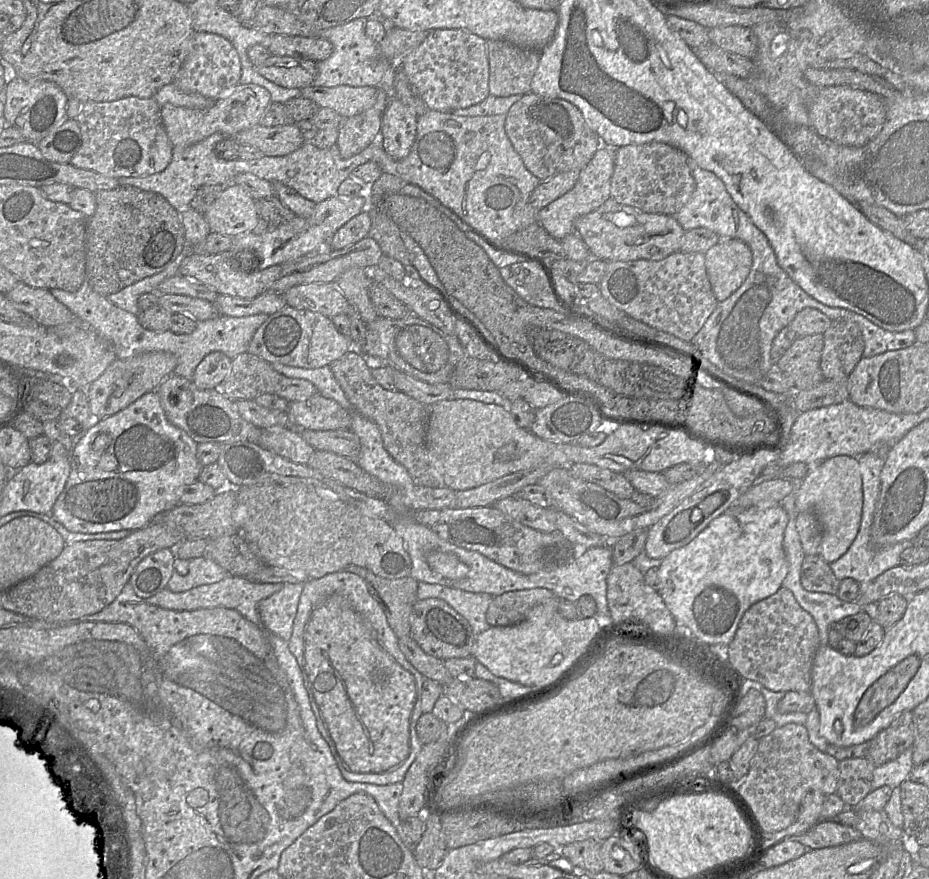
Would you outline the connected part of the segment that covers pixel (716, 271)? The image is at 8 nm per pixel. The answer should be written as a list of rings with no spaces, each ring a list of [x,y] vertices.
[[[721,239],[704,256],[712,291],[722,302],[746,280],[753,261],[751,250],[741,240]]]

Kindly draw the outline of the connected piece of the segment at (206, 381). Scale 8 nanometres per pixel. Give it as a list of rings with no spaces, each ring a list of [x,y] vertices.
[[[211,352],[199,363],[191,380],[200,390],[219,389],[231,370],[231,363],[225,354]]]

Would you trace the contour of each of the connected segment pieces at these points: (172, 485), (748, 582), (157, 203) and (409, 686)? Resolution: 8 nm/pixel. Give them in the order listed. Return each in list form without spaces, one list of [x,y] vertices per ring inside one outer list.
[[[156,391],[148,392],[122,411],[96,421],[71,452],[69,478],[51,511],[57,521],[71,532],[138,530],[153,522],[159,513],[181,504],[184,489],[198,480],[203,468],[197,458],[198,444],[169,422]]]
[[[782,505],[769,508],[732,506],[687,545],[673,550],[658,570],[658,593],[672,614],[677,632],[705,645],[729,645],[744,613],[756,602],[775,594],[789,572],[783,541],[788,514]]]
[[[118,186],[115,189],[103,190],[94,193],[95,194],[95,204],[96,209],[91,217],[86,219],[86,230],[85,230],[85,250],[86,250],[86,278],[89,281],[90,286],[100,295],[107,297],[110,294],[114,294],[122,290],[123,288],[134,284],[146,277],[155,275],[178,258],[182,258],[187,252],[187,244],[185,239],[185,230],[180,213],[160,194],[140,190],[134,186]]]
[[[337,571],[328,573],[320,578],[305,581],[299,598],[291,637],[288,640],[288,647],[300,667],[303,683],[316,718],[317,728],[329,745],[343,778],[349,782],[366,782],[378,785],[402,782],[407,770],[416,759],[423,745],[416,732],[416,723],[423,714],[421,693],[425,677],[410,664],[400,650],[398,637],[390,627],[382,606],[369,593],[365,580],[349,571]]]

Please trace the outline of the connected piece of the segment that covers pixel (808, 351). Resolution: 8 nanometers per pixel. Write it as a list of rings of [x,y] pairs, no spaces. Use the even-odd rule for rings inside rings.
[[[823,334],[797,337],[776,362],[793,379],[795,390],[809,389],[825,380],[820,367],[823,348]]]

